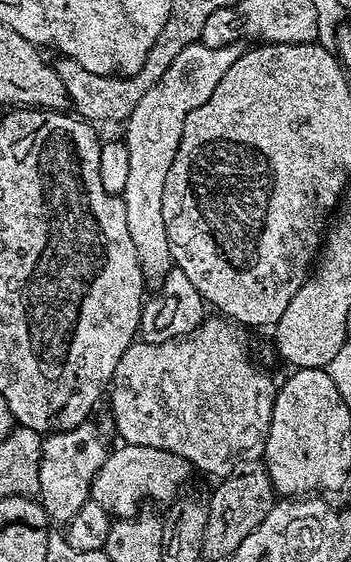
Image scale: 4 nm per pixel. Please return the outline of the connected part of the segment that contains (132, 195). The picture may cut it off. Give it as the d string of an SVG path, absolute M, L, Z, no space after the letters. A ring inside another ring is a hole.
M200 43L191 47L183 47L179 51L175 63L163 71L163 79L139 99L135 111L131 111L129 120L124 122L123 140L127 147L128 161L127 187L124 191L125 206L127 207L127 227L131 230L131 243L135 243L135 255L139 255L139 267L145 276L146 282L160 283L174 268L173 256L171 255L171 243L167 239L167 223L163 223L163 187L167 187L167 171L171 171L171 163L175 163L175 151L179 151L179 143L183 135L183 123L195 107L203 107L207 99L211 99L215 87L219 87L219 79L227 75L231 63L239 59L243 49L240 44L224 45L223 47L207 47Z

